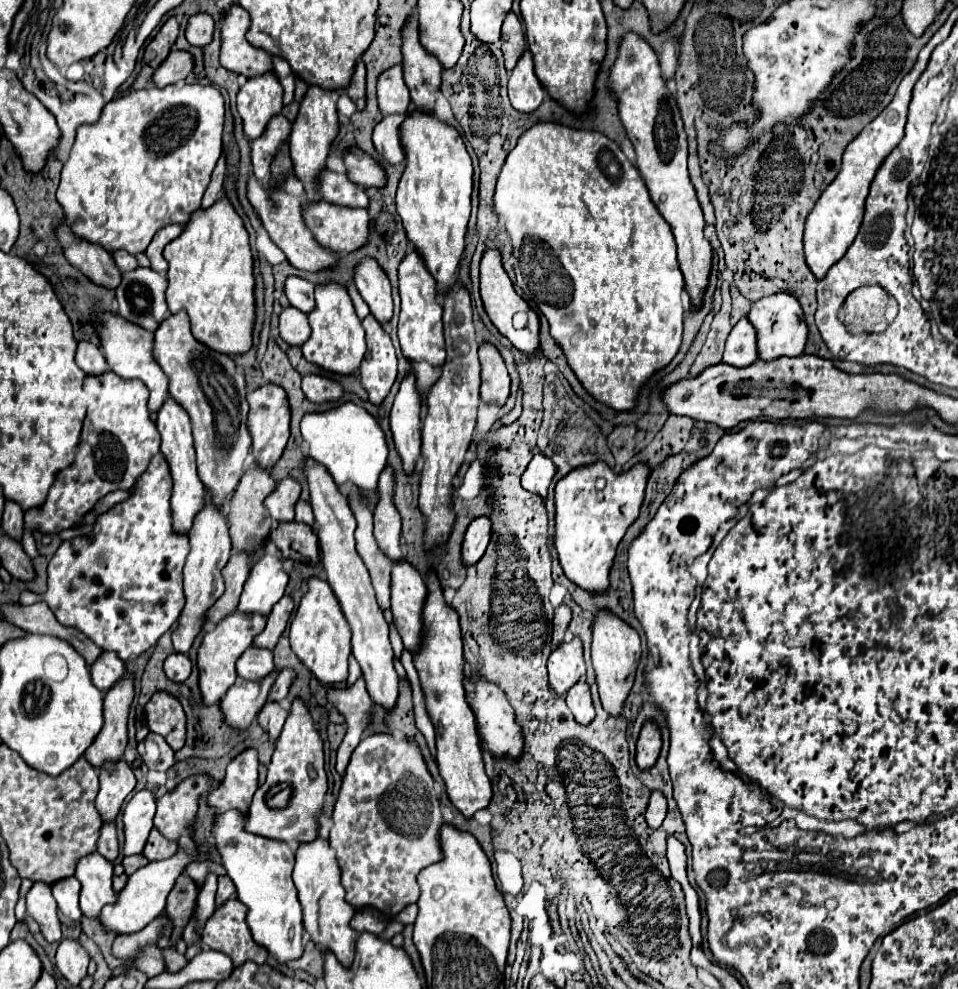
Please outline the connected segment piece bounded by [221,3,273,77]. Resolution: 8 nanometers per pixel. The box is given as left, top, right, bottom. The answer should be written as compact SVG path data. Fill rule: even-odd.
M231 5L221 15L221 65L245 77L261 75L273 69L271 55L249 45L245 31L249 27L249 13L241 5Z

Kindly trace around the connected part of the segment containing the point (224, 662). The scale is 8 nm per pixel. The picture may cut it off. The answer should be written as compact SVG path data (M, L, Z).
M231 613L227 615L213 631L209 631L199 647L197 653L197 667L199 667L199 689L203 695L205 705L215 705L225 691L235 683L237 673L235 673L235 661L243 655L245 649L249 649L253 645L253 639L265 629L265 617L253 613L253 615L245 615L245 613Z

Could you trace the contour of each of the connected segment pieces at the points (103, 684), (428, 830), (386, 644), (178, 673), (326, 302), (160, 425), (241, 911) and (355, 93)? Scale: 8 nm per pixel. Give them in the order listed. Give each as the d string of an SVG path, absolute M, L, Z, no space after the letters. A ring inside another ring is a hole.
M103 651L101 657L91 665L93 683L101 691L107 691L123 673L125 673L125 663L121 661L121 657L117 657L117 653L109 651Z
M375 733L375 735L369 735L367 739L363 739L363 741L357 745L357 749L353 751L351 763L349 763L347 773L345 773L345 777L343 777L341 791L339 791L339 797L337 797L337 803L335 803L335 811L333 811L333 829L331 829L331 833L329 833L329 843L331 843L331 847L335 849L337 859L339 859L339 865L341 865L341 883L343 883L343 887L345 887L345 891L347 891L347 897L345 897L345 899L347 899L353 907L357 907L357 909L359 909L359 907L367 907L367 905L377 907L377 909L379 909L381 913L385 913L387 917L395 917L405 905L415 903L417 897L419 897L419 885L417 885L417 881L415 881L417 873L419 873L423 867L427 867L427 865L431 865L431 863L437 863L437 861L441 859L441 847L439 847L439 839L437 839L437 833L439 833L441 823L443 823L443 817L441 817L441 811L439 811L439 799L437 799L435 791L433 791L433 777L431 777L431 773L429 773L429 769L427 769L427 763L425 763L425 759L423 759L423 755L421 755L421 749L419 749L417 741L415 741L415 739L399 739L399 741L397 741L391 733ZM377 747L385 747L385 749L387 749L385 759L383 759L381 763L377 763L377 761L367 761L367 755L369 755L373 749L377 749Z
M307 457L303 463L303 473L307 477L309 495L311 495L309 501L311 501L315 519L321 525L319 533L317 533L319 547L321 547L321 563L327 571L327 581L343 609L343 615L347 617L347 621L351 625L353 655L361 665L361 671L365 675L367 689L369 689L369 695L373 697L373 701L377 701L385 709L391 709L397 701L399 677L393 667L393 649L391 649L391 641L389 641L387 621L383 617L381 607L375 601L369 571L355 549L355 535L353 535L355 527L357 527L355 517L349 509L347 497L339 491L339 485L333 481L333 477L329 477L329 473L325 473L325 469L321 469L321 465L317 465L315 461L309 461L309 457Z
M171 653L167 659L165 659L165 675L173 681L185 681L191 673L191 659L183 653Z
M337 281L317 285L315 301L317 301L315 309L309 313L309 325L313 331L311 331L311 337L301 347L305 359L333 373L341 373L341 375L355 373L365 355L365 329L361 325L361 319L355 313L355 307L347 289Z
M169 395L163 403L163 407L157 411L157 429L161 433L161 453L165 455L169 467L171 467L171 477L173 477L173 497L171 497L173 529L177 533L187 533L191 529L193 517L203 507L205 489L201 489L201 479L197 477L197 463L195 463L195 449L193 449L189 415Z
M239 899L225 901L203 927L203 943L215 951L231 957L233 965L239 967L245 961L263 965L269 957L263 945L255 945L249 927L245 923L247 907Z
M361 59L355 65L353 77L351 77L349 85L345 87L345 93L351 97L351 101L357 105L359 111L365 107L365 65Z

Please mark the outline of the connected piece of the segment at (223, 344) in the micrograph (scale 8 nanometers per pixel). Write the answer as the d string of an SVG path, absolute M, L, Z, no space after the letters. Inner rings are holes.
M221 195L209 209L197 209L183 227L183 233L173 239L163 253L169 261L169 311L177 313L179 309L185 309L195 339L213 351L231 357L249 351L255 323L253 257L249 233L231 201Z

